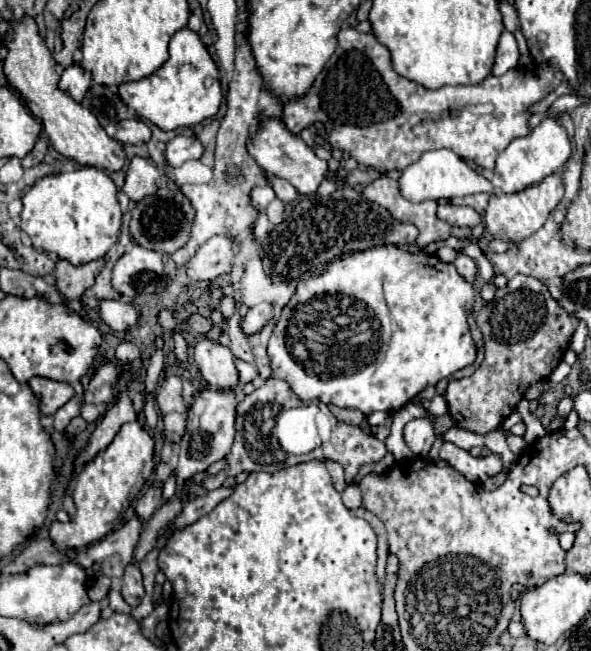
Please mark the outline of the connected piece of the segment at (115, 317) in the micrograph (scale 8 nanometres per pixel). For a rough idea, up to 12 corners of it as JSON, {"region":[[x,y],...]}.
{"region":[[100,300],[100,318],[110,328],[130,328],[138,314],[122,300]]}

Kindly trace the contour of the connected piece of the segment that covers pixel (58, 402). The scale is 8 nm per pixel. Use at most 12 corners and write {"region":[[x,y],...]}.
{"region":[[36,376],[28,384],[42,414],[54,414],[74,396],[66,382]]}

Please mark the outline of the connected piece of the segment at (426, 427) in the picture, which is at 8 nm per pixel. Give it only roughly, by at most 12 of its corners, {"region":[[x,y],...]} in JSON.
{"region":[[416,418],[404,426],[406,446],[416,458],[428,458],[432,422]]}

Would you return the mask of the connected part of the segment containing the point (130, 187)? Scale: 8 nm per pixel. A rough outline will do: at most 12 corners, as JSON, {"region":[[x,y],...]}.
{"region":[[136,156],[128,168],[124,192],[140,202],[156,194],[162,172]]}

